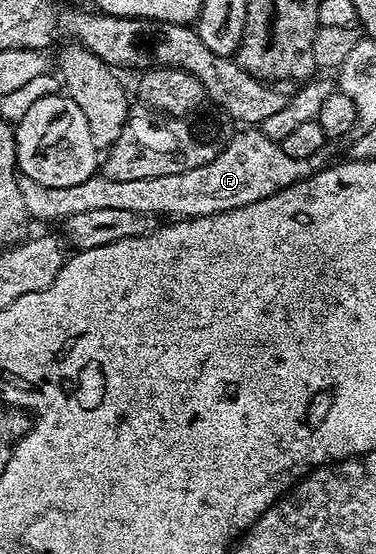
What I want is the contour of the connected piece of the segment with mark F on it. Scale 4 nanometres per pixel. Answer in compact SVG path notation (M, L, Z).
M249 127L237 132L230 136L223 151L219 151L219 155L211 159L211 163L203 163L203 167L195 167L195 171L179 171L179 175L159 175L151 179L107 179L104 175L95 175L84 183L75 183L75 187L43 187L34 181L22 180L20 186L27 211L34 222L58 221L58 223L83 211L100 210L135 211L146 215L162 213L165 216L162 218L165 219L215 215L226 213L235 207L247 207L247 203L255 203L259 199L267 199L280 189L291 187L296 181L312 177L314 173L326 168L334 160L332 144L329 143L319 151L315 151L315 155L307 155L307 159L291 159L291 155L283 151L281 144L269 138L260 128Z

